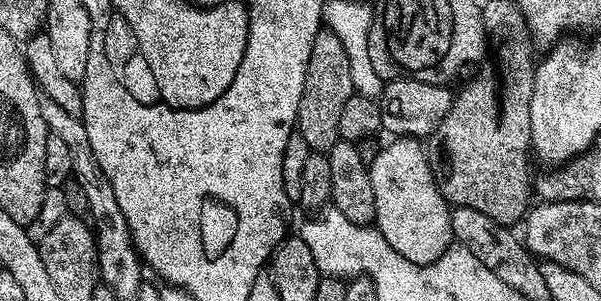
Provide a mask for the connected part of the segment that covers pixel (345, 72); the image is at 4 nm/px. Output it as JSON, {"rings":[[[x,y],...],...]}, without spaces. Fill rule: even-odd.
{"rings":[[[319,30],[312,42],[312,54],[306,63],[306,77],[304,78],[304,94],[300,98],[298,111],[297,135],[308,142],[310,149],[323,154],[329,153],[330,147],[338,139],[340,130],[340,114],[350,96],[355,95],[352,84],[351,67],[347,51],[329,30]]]}

